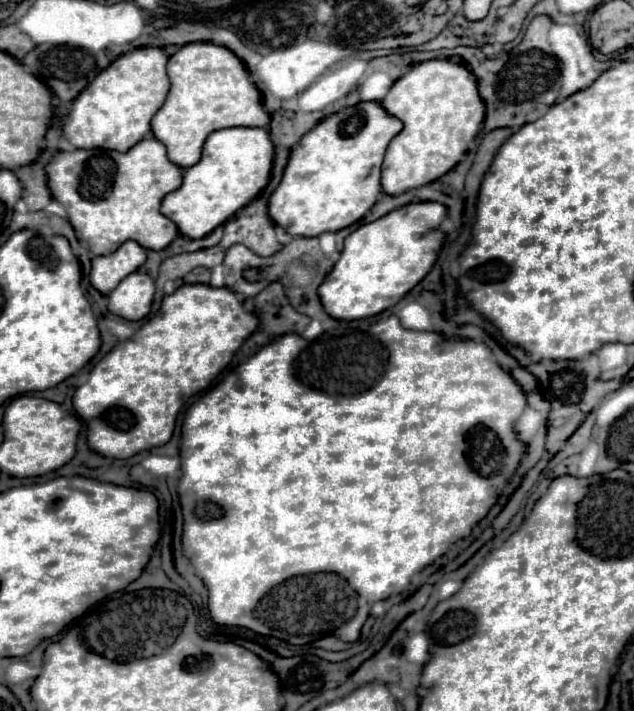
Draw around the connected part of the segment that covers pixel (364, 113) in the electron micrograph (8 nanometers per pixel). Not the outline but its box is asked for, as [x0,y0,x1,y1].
[268,102,404,236]

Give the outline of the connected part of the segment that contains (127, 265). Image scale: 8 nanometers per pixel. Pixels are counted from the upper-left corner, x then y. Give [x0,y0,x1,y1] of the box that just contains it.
[90,242,146,294]

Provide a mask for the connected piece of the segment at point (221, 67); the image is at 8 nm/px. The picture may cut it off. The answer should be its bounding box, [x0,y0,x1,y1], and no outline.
[152,42,270,168]

